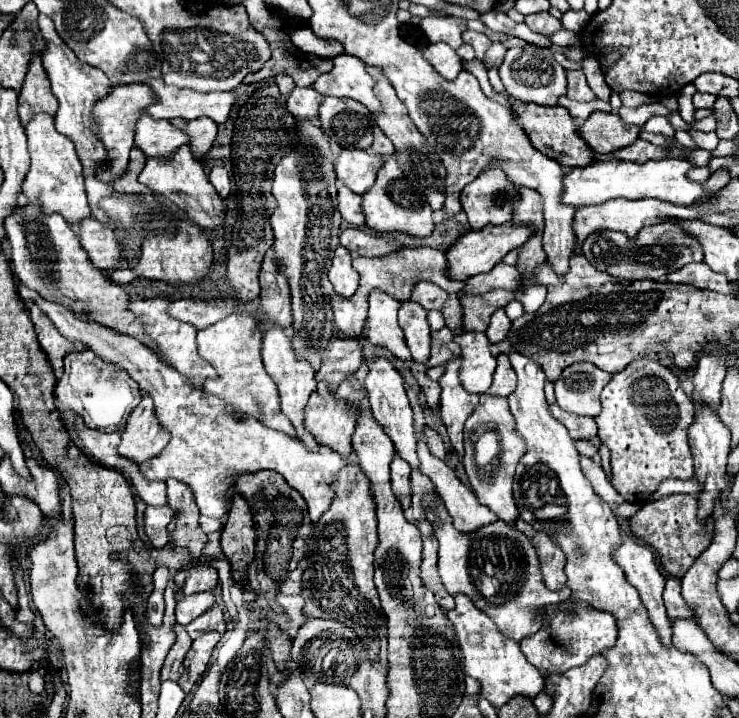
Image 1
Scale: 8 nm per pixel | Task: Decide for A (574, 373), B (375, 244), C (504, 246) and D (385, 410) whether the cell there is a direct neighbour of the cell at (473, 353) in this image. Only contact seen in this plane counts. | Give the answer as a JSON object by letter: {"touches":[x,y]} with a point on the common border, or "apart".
{"A":"apart","B":"apart","C":"apart","D":"apart"}

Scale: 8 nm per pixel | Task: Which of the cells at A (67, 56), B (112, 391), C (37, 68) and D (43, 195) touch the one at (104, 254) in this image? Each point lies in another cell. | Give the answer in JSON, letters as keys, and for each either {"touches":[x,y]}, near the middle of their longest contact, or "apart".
{"A":{"touches":[98,220]},"B":"apart","C":"apart","D":{"touches":[82,218]}}

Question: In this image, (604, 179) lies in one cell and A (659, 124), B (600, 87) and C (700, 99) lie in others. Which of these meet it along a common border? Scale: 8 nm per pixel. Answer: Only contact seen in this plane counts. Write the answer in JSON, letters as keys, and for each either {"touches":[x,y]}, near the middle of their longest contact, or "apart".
{"A":"apart","B":"apart","C":"apart"}

